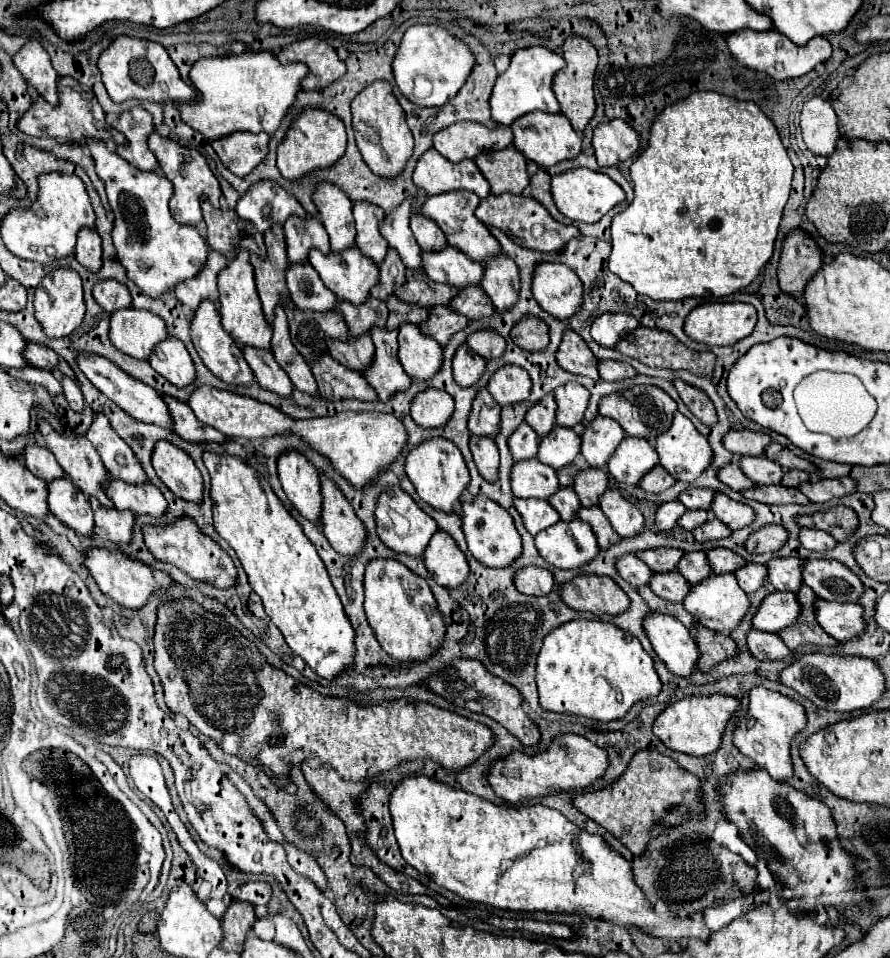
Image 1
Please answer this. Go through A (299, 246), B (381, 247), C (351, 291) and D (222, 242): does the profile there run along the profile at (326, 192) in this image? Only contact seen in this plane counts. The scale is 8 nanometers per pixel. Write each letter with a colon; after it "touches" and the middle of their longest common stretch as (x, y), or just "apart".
A: touches (326, 233)
B: touches (354, 224)
C: touches (342, 251)
D: apart

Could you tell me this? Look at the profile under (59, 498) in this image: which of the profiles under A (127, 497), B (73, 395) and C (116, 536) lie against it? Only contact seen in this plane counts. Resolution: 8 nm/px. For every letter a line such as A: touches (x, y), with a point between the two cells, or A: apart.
A: apart
B: apart
C: touches (92, 511)

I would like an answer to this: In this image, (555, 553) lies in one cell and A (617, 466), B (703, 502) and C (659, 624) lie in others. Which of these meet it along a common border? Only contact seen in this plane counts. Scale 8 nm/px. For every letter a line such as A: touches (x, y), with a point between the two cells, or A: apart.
A: apart
B: apart
C: apart

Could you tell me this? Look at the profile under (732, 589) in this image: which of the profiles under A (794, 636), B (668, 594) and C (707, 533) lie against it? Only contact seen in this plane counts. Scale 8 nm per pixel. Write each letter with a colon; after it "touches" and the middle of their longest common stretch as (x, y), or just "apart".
A: apart
B: touches (687, 595)
C: apart

